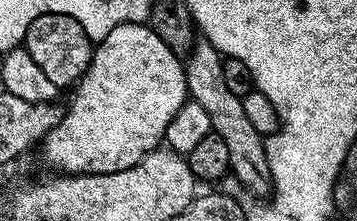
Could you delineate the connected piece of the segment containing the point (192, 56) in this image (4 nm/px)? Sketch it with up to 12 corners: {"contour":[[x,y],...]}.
{"contour":[[196,41],[187,93],[229,148],[230,173],[270,195],[264,139],[223,75],[224,55]]}

